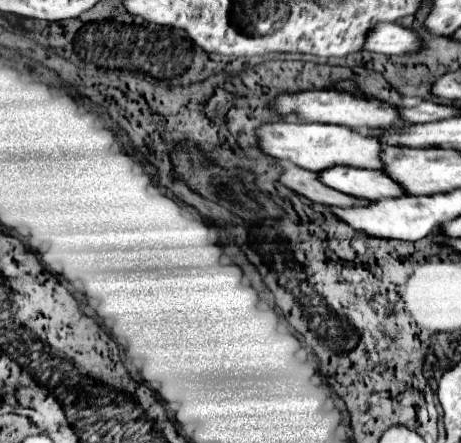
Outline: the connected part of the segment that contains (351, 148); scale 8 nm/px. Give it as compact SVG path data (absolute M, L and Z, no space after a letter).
M265 123L257 131L259 149L267 153L273 159L279 159L283 163L293 163L307 171L323 171L333 165L349 165L359 169L381 170L379 151L381 143L375 137L353 133L353 129L341 127L341 125L323 125L323 123Z

